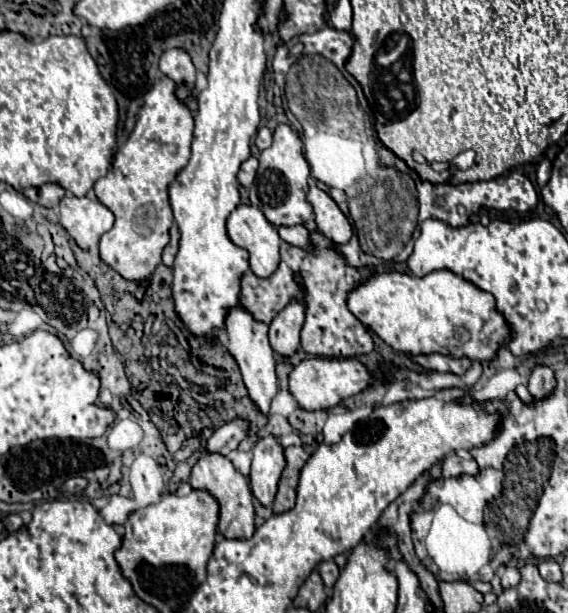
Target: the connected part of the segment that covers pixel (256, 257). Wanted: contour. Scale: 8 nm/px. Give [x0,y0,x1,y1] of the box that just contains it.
[227,203,281,277]

